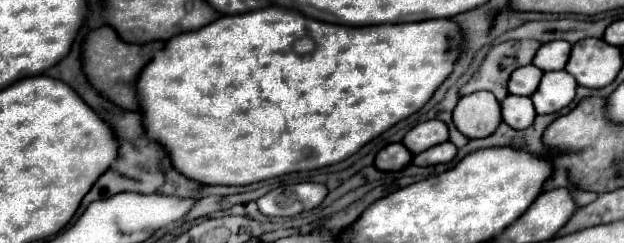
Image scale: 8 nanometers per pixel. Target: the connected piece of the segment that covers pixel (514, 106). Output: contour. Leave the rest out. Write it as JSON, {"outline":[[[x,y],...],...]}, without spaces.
{"outline":[[[508,94],[500,102],[500,108],[502,108],[502,120],[506,124],[510,124],[510,128],[516,128],[516,130],[528,128],[532,124],[532,120],[536,118],[532,100],[524,98],[524,96],[512,96],[512,94]]]}

